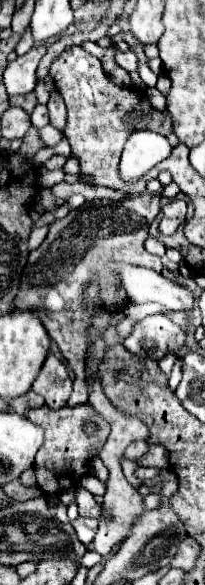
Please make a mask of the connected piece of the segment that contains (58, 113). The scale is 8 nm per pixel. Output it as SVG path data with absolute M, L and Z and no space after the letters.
M56 90L50 94L50 100L48 100L48 112L50 124L52 124L54 128L62 130L64 124L66 124L66 105L64 100L62 100L62 96L60 96Z

